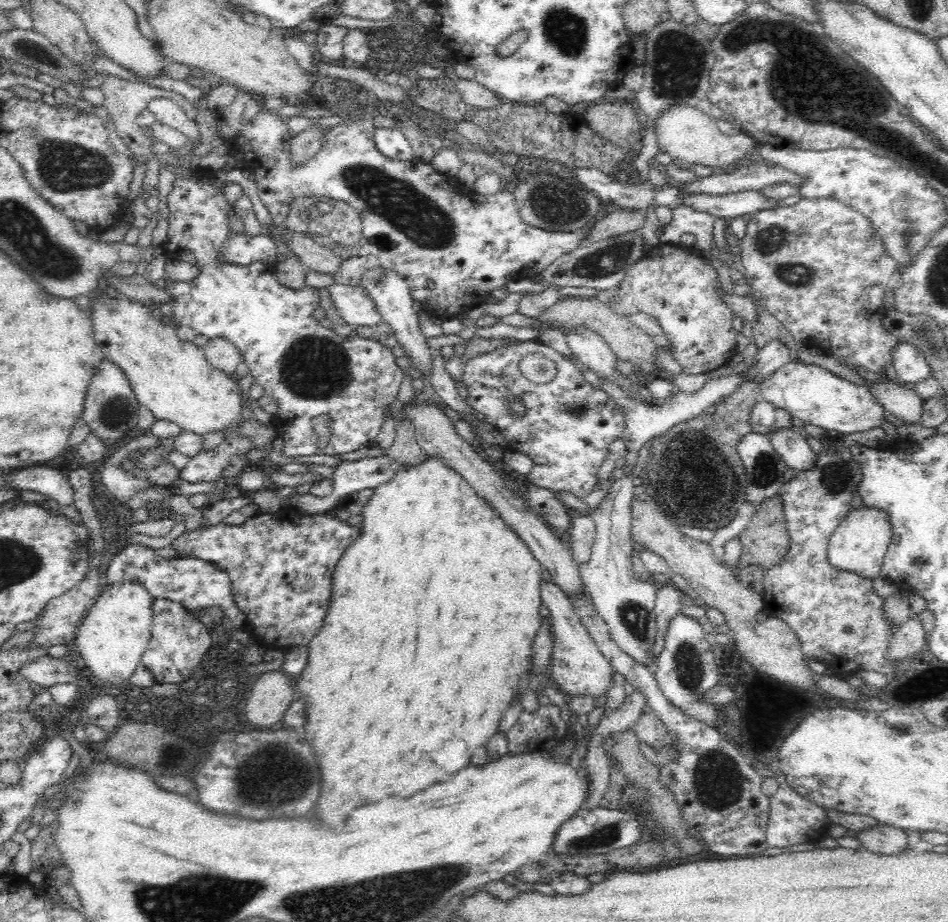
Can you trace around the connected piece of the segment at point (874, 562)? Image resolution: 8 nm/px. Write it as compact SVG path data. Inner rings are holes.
M862 505L852 509L836 527L826 550L830 565L840 571L850 571L860 577L870 577L872 580L880 577L881 564L893 536L888 513L884 513L882 509Z

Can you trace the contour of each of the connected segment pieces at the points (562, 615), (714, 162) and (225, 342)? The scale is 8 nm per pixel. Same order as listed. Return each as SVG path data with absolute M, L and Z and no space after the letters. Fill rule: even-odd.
M542 580L540 583L541 600L549 610L548 619L553 635L550 669L548 679L556 689L570 696L588 695L598 700L607 696L612 688L614 670L606 657L600 652L587 628L580 622L579 616L573 609L571 599L562 593L556 583Z
M674 105L664 109L655 120L654 132L659 150L667 152L673 159L709 166L715 171L729 170L746 162L758 143L746 133L739 132L734 136L722 134L714 119L699 108L688 105Z
M218 337L210 339L203 349L208 362L214 368L235 377L236 366L244 357L232 342L224 337Z

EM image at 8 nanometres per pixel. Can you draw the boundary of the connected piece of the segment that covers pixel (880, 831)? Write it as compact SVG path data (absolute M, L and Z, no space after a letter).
M876 824L868 830L857 832L856 838L863 847L879 855L898 854L908 847L908 833L900 827Z

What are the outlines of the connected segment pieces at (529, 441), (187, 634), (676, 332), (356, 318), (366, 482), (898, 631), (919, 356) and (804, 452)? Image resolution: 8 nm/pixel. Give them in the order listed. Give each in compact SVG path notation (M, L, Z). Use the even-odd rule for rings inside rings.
M539 340L518 341L516 344L507 344L492 352L483 353L471 358L464 367L462 381L468 388L467 404L476 413L484 414L486 422L492 424L506 439L507 446L516 452L526 454L532 458L534 468L523 478L533 485L553 490L555 493L567 491L579 499L586 498L599 482L599 470L605 458L609 456L608 448L615 439L622 439L626 425L625 409L603 390L595 390L585 380L585 373L581 373L569 359L563 357ZM542 353L546 358L553 360L558 374L554 380L546 384L530 382L519 369L520 359L527 354ZM512 398L520 398L524 402L526 413L524 417L516 417L510 411L508 402Z
M165 598L152 602L152 630L141 663L152 673L156 683L180 685L194 675L194 669L212 646L211 626L207 620L195 618L188 609Z
M660 243L653 246L645 256L627 269L624 280L610 291L609 307L616 314L628 317L636 312L650 314L658 320L668 337L673 358L682 366L684 374L712 372L727 362L736 353L736 336L739 333L732 327L733 312L721 299L721 287L714 267L708 265L704 257L692 247Z
M334 283L326 287L328 287L332 303L338 309L338 314L346 323L354 327L374 326L381 320L370 293L362 284L348 286Z
M387 457L362 458L356 462L342 461L334 468L333 493L318 502L300 502L300 512L306 514L324 514L341 505L353 493L364 488L374 489L388 482L396 467Z
M912 616L895 629L892 638L890 638L888 650L886 650L886 657L892 663L913 657L922 650L924 643L927 642L927 636L920 619Z
M898 342L892 350L892 365L900 380L909 386L918 384L931 376L931 367L925 356L907 342Z
M795 428L781 429L769 436L772 448L780 454L785 466L795 471L806 471L816 467L817 455L808 445L805 434Z

